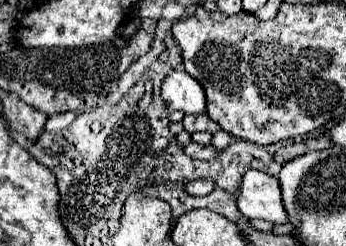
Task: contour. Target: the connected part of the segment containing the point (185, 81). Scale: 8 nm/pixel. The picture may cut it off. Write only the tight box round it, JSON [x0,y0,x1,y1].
[162,71,206,113]

